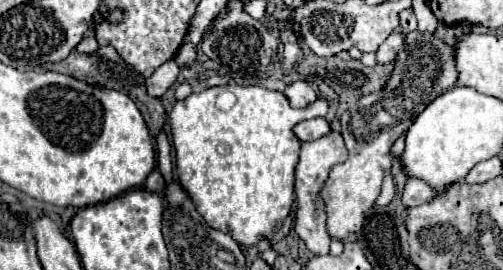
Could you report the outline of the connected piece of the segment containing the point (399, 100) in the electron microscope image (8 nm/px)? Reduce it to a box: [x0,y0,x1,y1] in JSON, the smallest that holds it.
[320,31,458,239]

